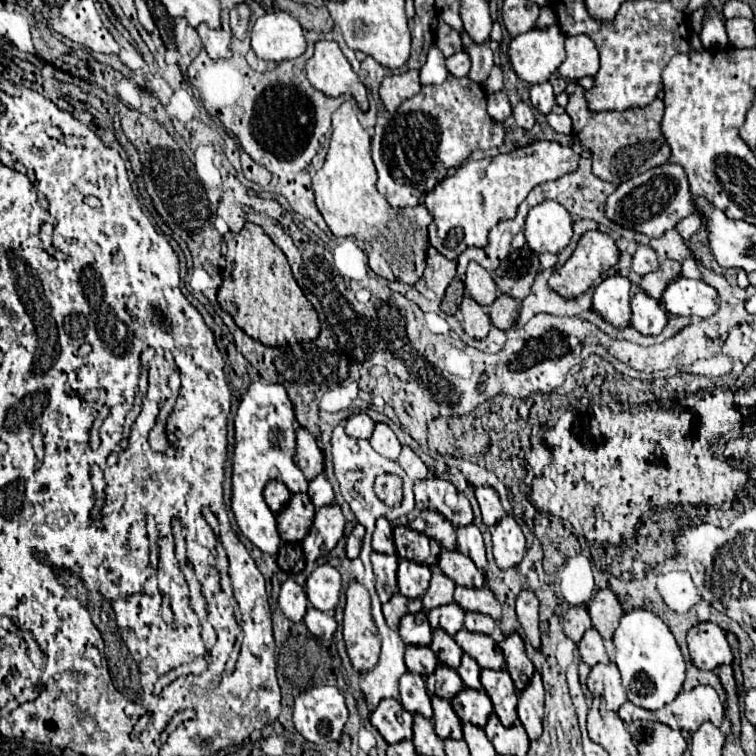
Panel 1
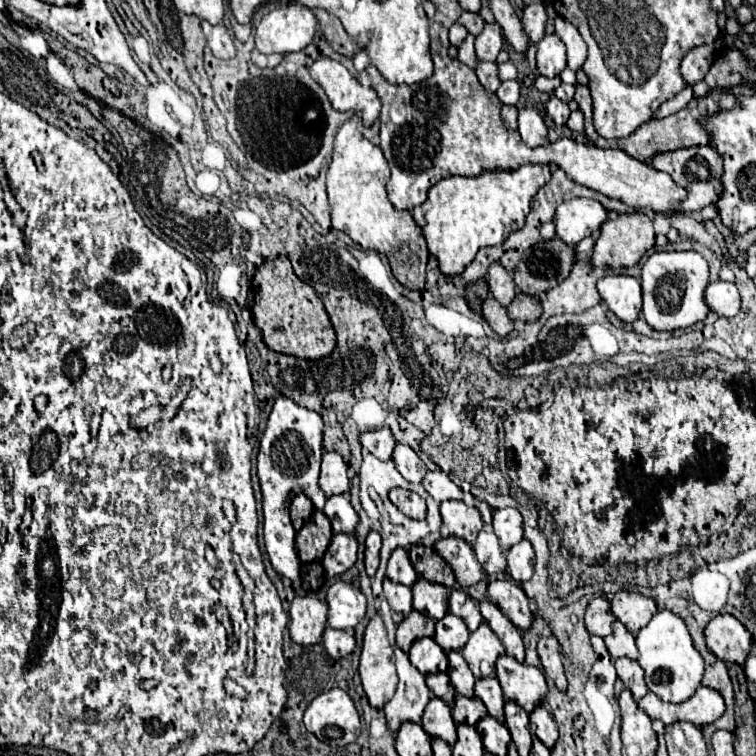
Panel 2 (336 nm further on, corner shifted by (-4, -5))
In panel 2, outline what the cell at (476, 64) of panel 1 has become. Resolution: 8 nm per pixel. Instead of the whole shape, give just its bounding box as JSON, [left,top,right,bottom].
[457,12,485,36]

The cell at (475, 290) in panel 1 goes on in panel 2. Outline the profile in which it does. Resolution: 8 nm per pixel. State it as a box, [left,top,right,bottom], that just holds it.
[485,264,517,306]

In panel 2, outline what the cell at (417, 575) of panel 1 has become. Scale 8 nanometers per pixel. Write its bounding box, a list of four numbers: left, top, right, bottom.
[413,578,447,620]

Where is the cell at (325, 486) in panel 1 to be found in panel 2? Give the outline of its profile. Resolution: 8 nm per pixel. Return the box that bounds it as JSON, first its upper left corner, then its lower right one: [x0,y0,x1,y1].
[323,494,359,534]

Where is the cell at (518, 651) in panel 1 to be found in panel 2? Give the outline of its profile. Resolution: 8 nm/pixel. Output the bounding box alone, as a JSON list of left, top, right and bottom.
[531,702,559,748]

